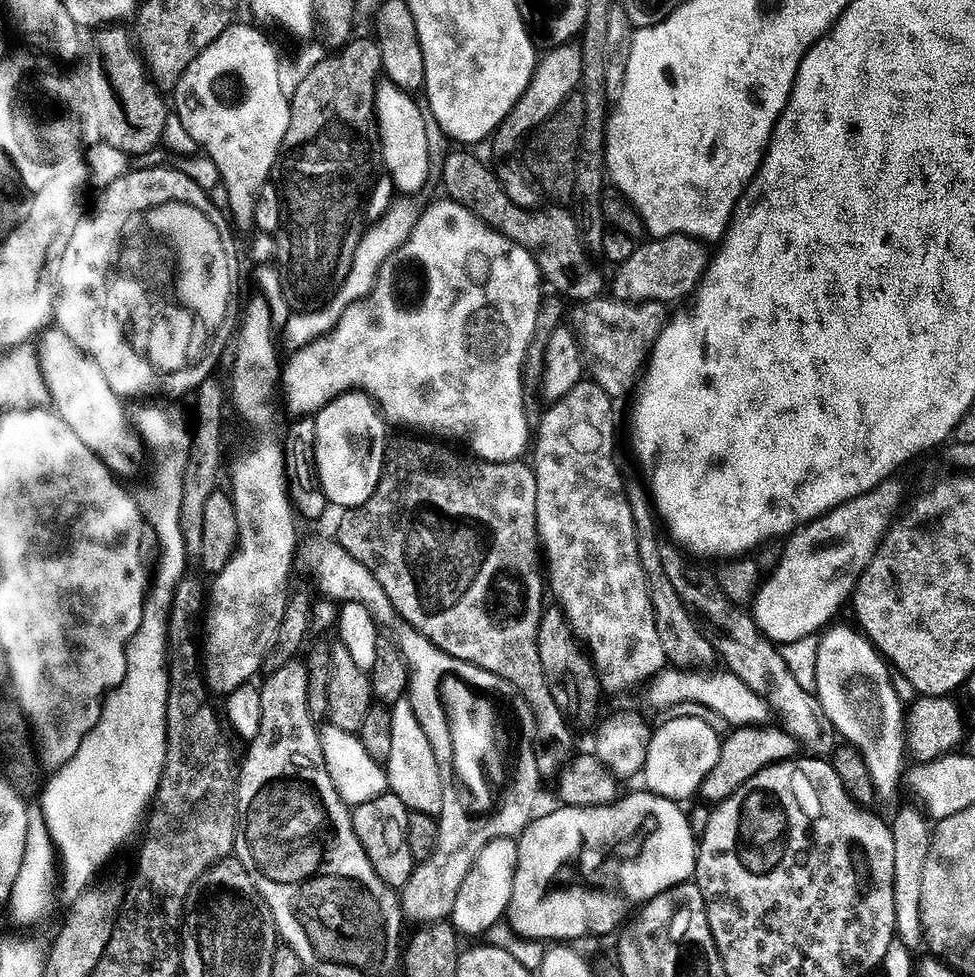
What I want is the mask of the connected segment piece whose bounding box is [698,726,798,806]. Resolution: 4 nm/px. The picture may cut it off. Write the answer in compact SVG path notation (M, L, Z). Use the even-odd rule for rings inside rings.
M768 727L738 728L729 731L729 736L723 737L718 766L714 766L714 770L710 770L710 774L704 780L704 785L698 793L699 799L709 800L709 805L712 806L721 804L723 800L729 800L743 784L750 782L754 774L775 764L781 764L784 760L791 760L797 755L798 743L791 733L781 727Z

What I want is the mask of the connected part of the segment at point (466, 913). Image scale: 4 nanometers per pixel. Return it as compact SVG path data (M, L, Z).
M498 838L490 842L472 864L457 901L454 902L450 923L461 937L480 936L487 928L505 919L510 906L510 894L514 890L514 874L518 866L519 843L513 838Z

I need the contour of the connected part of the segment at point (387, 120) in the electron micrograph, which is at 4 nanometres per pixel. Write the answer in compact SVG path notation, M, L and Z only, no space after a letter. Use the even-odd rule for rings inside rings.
M383 81L376 92L376 117L380 126L381 161L404 196L416 196L422 191L429 178L432 168L432 148L428 118L415 102L416 98L409 92L403 91L392 81Z

